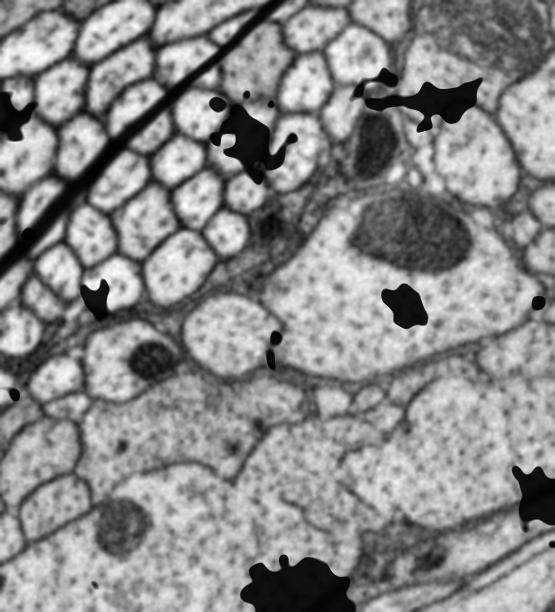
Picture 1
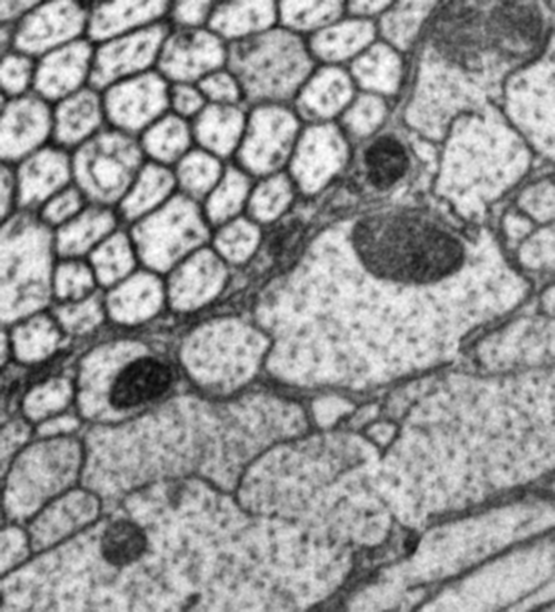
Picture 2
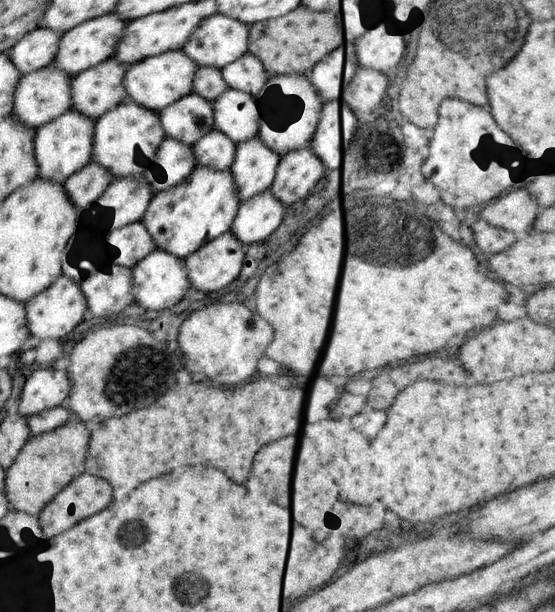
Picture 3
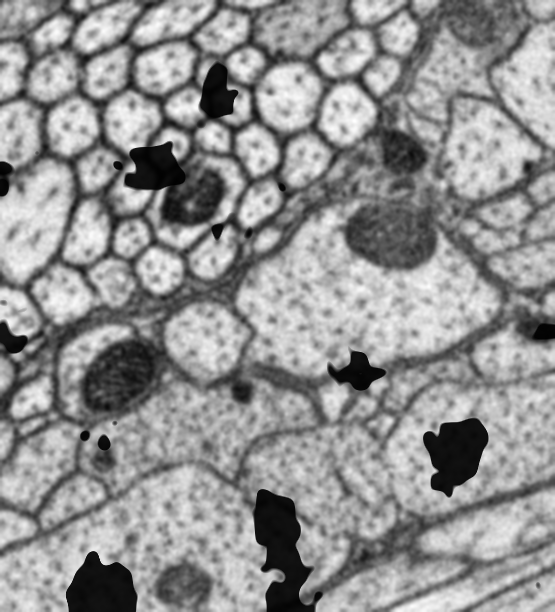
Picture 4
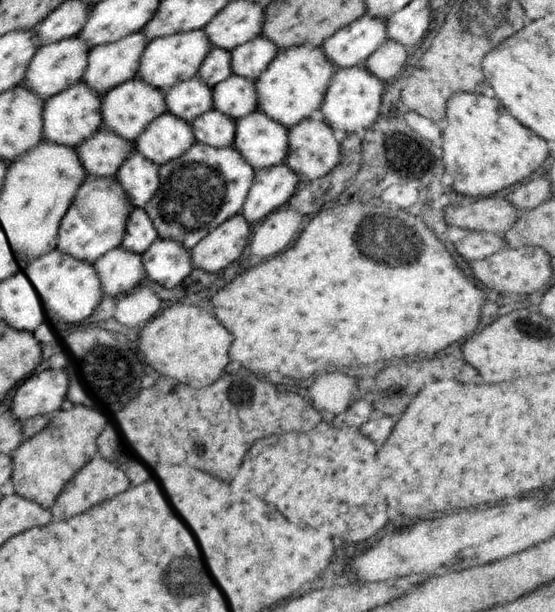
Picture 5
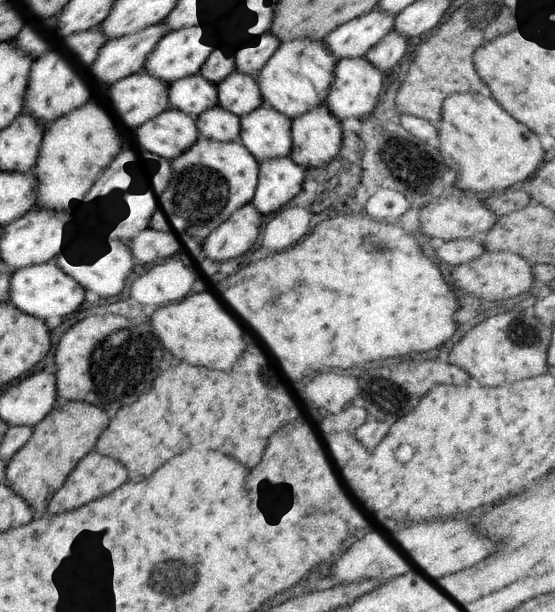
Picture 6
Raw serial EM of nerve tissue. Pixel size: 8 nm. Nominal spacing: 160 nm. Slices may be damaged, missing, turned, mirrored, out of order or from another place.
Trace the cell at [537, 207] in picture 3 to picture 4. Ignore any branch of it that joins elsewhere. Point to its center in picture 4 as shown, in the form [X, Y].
[513, 212]

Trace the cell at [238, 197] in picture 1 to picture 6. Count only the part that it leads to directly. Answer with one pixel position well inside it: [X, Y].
[317, 137]

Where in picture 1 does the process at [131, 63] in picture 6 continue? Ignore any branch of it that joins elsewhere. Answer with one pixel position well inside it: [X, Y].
[83, 143]

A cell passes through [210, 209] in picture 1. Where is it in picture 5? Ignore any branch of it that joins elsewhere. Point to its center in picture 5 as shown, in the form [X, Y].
[263, 140]

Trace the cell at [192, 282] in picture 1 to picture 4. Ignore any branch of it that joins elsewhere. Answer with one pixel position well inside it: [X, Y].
[214, 255]

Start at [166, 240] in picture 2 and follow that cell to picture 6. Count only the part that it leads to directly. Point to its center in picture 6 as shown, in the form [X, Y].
[211, 180]

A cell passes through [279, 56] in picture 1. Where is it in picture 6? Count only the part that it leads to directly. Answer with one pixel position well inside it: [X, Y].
[316, 10]

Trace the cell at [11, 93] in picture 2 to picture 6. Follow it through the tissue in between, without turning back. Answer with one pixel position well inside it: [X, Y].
[88, 10]

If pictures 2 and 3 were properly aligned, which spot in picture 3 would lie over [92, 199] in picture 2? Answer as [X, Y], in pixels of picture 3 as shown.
[101, 189]

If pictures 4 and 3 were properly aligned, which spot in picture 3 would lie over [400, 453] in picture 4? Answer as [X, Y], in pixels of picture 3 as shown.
[390, 452]

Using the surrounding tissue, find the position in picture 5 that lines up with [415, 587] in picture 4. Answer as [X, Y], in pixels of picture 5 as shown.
[405, 592]

